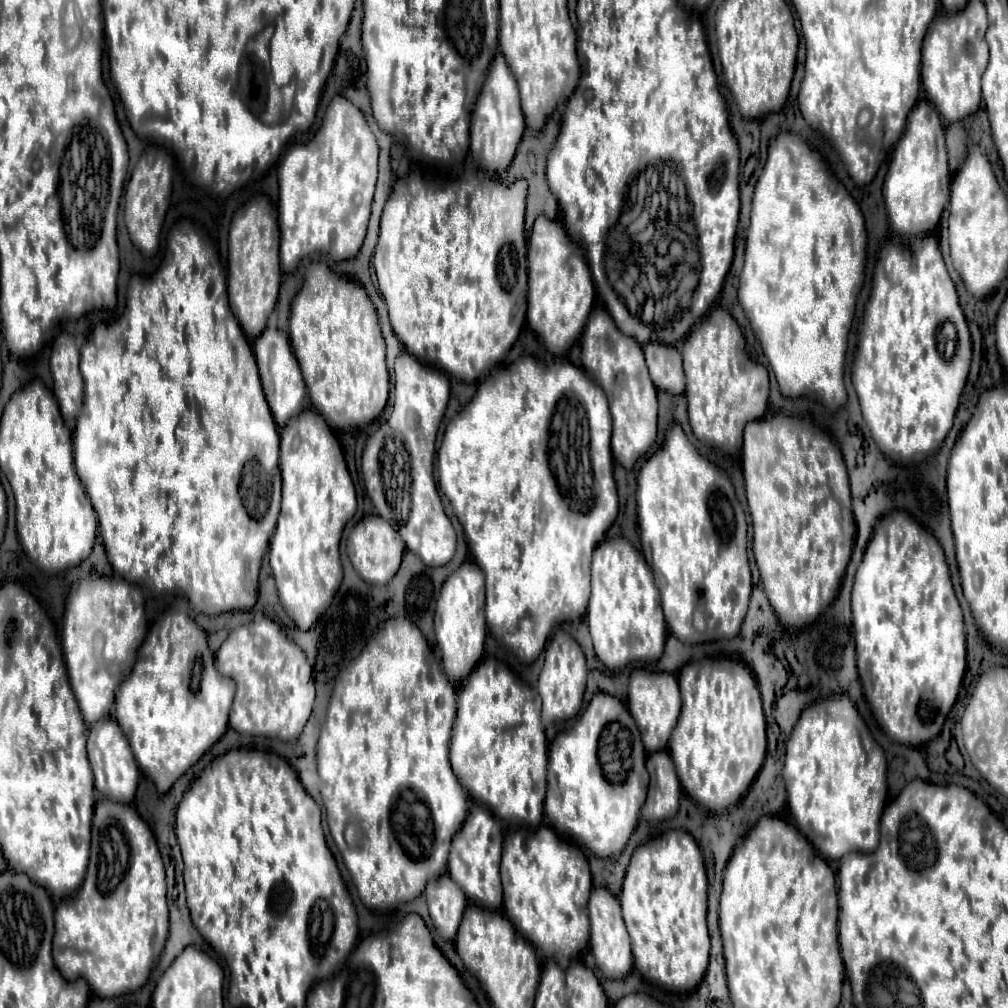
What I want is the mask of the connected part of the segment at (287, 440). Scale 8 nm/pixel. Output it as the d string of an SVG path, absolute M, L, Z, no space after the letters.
M305 410L281 430L283 502L269 546L269 564L279 602L299 630L311 630L319 616L331 606L341 586L339 540L347 520L353 518L357 508L355 488L341 446L323 422L323 416Z

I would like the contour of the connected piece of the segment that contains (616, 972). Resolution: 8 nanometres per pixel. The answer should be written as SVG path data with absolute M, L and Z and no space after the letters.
M593 888L591 898L589 898L589 918L591 918L591 942L589 944L591 944L591 952L595 956L597 968L609 980L623 980L625 976L629 976L633 968L633 956L631 956L627 928L623 924L619 900L603 888Z

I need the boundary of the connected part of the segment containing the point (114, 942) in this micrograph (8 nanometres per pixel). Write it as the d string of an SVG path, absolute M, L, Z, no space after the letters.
M99 800L95 806L91 834L87 880L83 882L83 888L79 888L79 896L75 896L75 900L63 900L55 910L53 960L65 980L85 978L97 998L115 998L127 992L137 992L149 980L149 974L165 948L169 934L165 868L149 826L133 806Z

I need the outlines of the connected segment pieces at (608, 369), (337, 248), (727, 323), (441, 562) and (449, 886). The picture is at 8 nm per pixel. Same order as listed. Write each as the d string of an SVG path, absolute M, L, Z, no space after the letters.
M595 308L583 332L581 342L583 370L603 388L613 416L611 452L615 462L631 470L639 456L643 456L657 440L657 388L647 374L643 350L635 338L625 336L611 320L605 308Z
M335 96L327 106L323 126L308 143L292 146L279 166L279 230L281 230L281 268L293 274L297 264L313 254L327 252L333 260L347 260L357 256L371 214L371 202L377 182L377 142L365 122L363 112L347 98Z
M721 306L713 308L683 344L683 368L687 378L689 424L693 434L715 450L735 458L743 444L743 428L747 422L761 420L767 414L769 374L755 364L743 346L743 334L729 312Z
M407 352L395 360L395 406L389 420L367 440L363 450L363 482L379 516L403 538L427 566L445 566L455 554L455 530L447 518L433 478L435 438L449 402L449 378L419 364Z
M443 874L439 880L435 880L435 884L427 884L425 898L429 906L429 916L439 936L449 942L455 940L463 910L467 906L463 890L447 874Z

